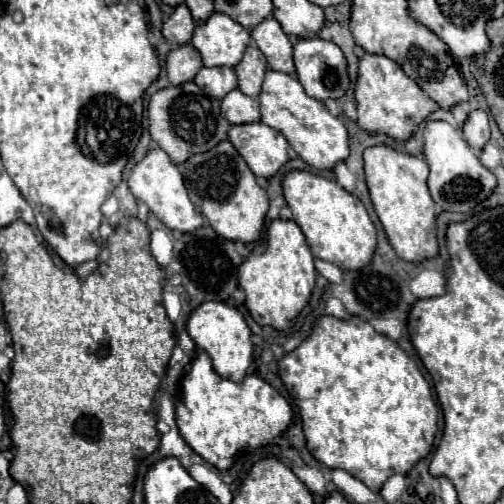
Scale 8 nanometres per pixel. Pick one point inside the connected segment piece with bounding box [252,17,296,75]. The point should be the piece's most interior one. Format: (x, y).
(273, 42)

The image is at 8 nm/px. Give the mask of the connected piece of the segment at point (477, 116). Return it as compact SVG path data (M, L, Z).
M482 109L472 111L462 131L464 131L464 139L468 141L468 145L474 147L476 151L482 151L482 147L490 141L488 115L486 115Z

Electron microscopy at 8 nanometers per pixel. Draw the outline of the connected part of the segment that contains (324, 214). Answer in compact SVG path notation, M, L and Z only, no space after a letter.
M308 171L286 173L282 185L288 207L294 213L294 221L306 235L314 257L348 271L358 271L372 263L376 249L376 227L358 197L344 191L336 181Z

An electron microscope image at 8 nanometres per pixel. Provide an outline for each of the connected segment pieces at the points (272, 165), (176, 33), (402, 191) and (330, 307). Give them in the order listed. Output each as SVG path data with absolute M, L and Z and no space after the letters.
M264 123L234 125L228 131L228 139L256 177L270 179L290 161L286 137Z
M178 5L174 13L168 17L168 21L164 23L162 35L172 45L186 45L190 43L194 27L196 27L196 21L192 19L190 9L186 9L186 5Z
M378 145L364 151L364 165L374 211L398 257L414 265L438 257L440 247L436 239L436 205L426 185L430 173L428 163L420 155L410 157L388 149L386 145Z
M328 299L328 301L326 301L326 313L332 315L332 317L342 317L342 319L352 317L352 313L348 313L346 307L344 307L338 299Z

